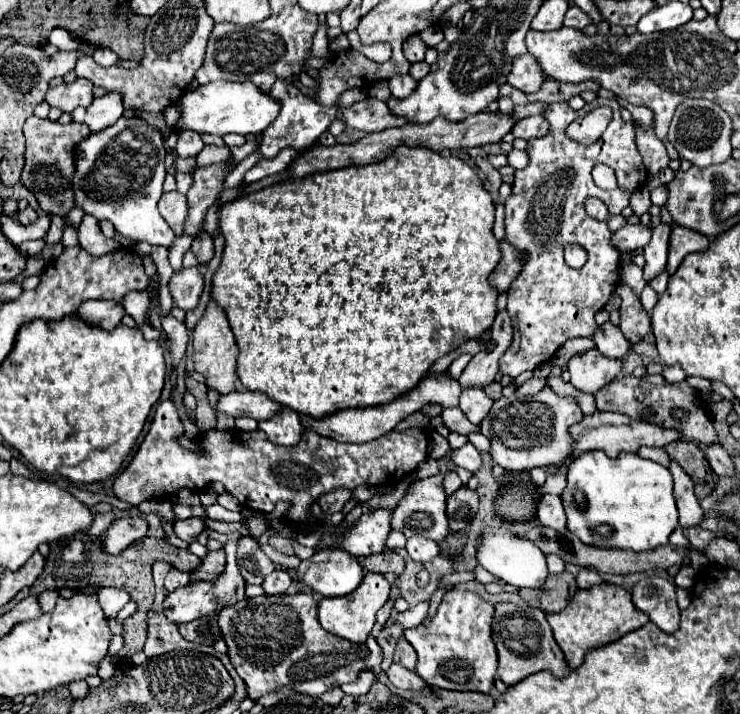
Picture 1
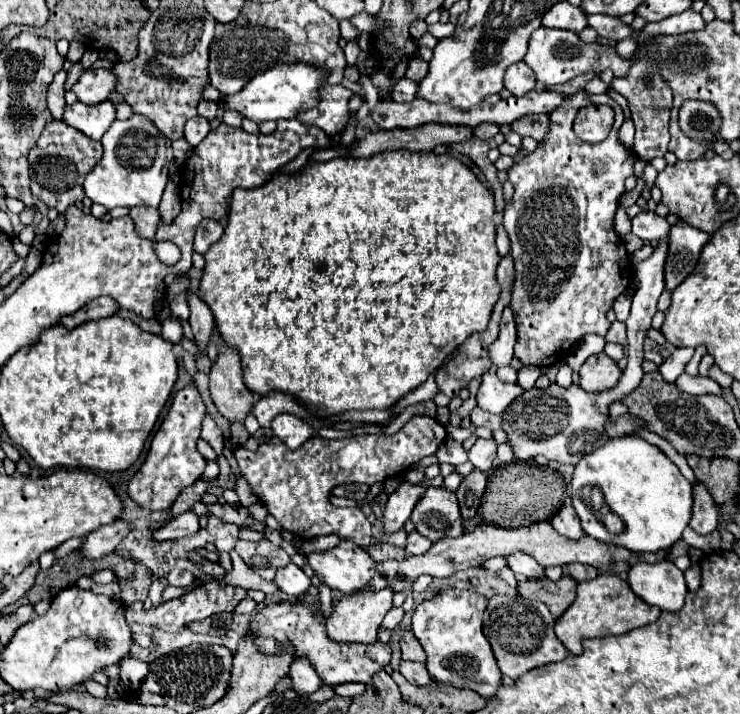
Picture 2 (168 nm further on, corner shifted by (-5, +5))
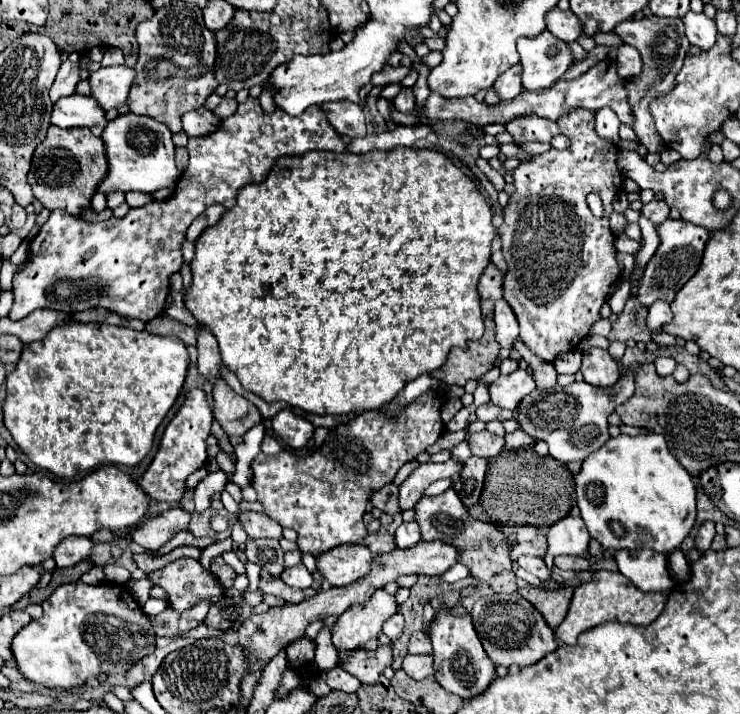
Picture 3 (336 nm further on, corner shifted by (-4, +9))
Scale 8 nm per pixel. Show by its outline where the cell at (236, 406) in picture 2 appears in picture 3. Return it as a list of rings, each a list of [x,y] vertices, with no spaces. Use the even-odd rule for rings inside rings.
[[[218,379],[212,385],[212,395],[214,395],[214,419],[222,425],[228,437],[244,435],[252,425],[262,421],[262,415],[256,409],[256,405],[244,399],[242,395],[234,393],[234,389],[224,379]]]

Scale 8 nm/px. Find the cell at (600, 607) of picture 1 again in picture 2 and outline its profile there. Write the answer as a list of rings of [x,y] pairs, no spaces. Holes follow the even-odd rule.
[[[601,573],[599,577],[591,581],[583,581],[577,587],[577,599],[573,605],[557,619],[555,623],[555,635],[559,641],[571,651],[573,655],[579,655],[583,651],[581,639],[585,637],[605,637],[605,635],[623,635],[633,629],[651,625],[659,619],[659,609],[639,599],[627,581],[623,581],[615,573]]]

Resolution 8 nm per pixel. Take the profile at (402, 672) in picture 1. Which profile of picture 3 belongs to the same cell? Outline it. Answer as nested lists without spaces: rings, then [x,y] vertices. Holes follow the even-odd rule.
[[[406,655],[402,669],[412,677],[412,679],[426,679],[434,675],[432,667],[432,655]]]

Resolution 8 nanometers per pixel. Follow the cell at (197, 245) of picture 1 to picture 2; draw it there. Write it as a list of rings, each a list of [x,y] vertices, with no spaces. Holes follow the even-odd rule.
[[[205,219],[201,221],[201,225],[197,227],[197,233],[195,233],[195,241],[193,241],[193,247],[197,253],[205,253],[213,243],[217,243],[217,239],[223,235],[223,225],[221,221],[215,221],[215,219]]]

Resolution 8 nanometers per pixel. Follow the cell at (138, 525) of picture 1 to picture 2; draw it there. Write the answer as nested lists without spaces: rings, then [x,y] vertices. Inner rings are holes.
[[[117,519],[115,523],[109,523],[109,525],[101,525],[99,529],[91,531],[85,537],[85,541],[81,543],[81,547],[79,547],[81,557],[99,559],[99,557],[111,553],[127,533],[129,533],[129,527],[123,519]]]

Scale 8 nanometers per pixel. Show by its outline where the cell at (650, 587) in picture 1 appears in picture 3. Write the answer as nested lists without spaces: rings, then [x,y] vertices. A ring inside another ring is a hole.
[[[622,549],[616,553],[616,563],[618,571],[644,593],[670,593],[676,587],[668,571],[668,557],[664,553],[652,553],[652,549]]]

